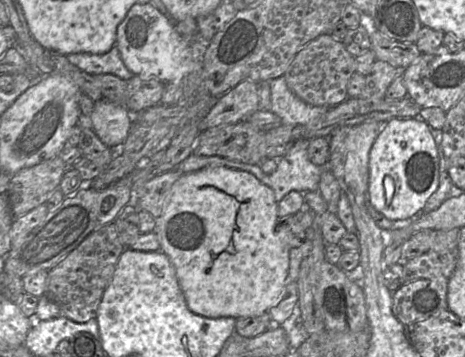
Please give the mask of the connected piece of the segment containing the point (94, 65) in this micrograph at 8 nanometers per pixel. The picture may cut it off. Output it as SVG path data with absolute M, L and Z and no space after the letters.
M116 46L104 54L75 53L67 55L67 59L90 75L112 74L124 81L134 76L124 65Z

